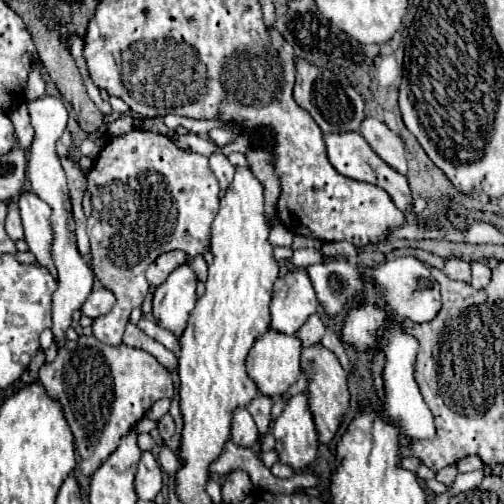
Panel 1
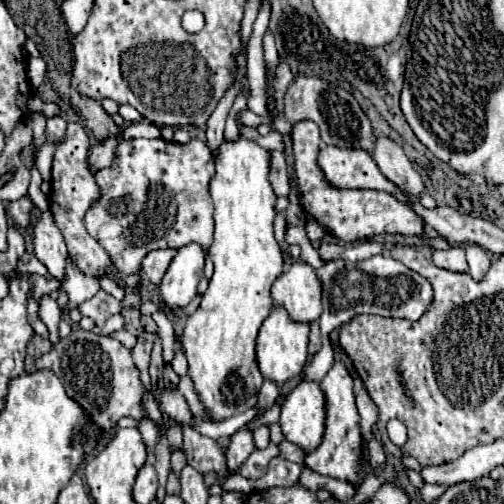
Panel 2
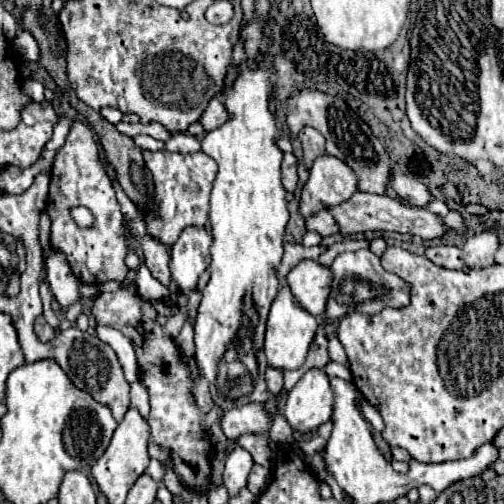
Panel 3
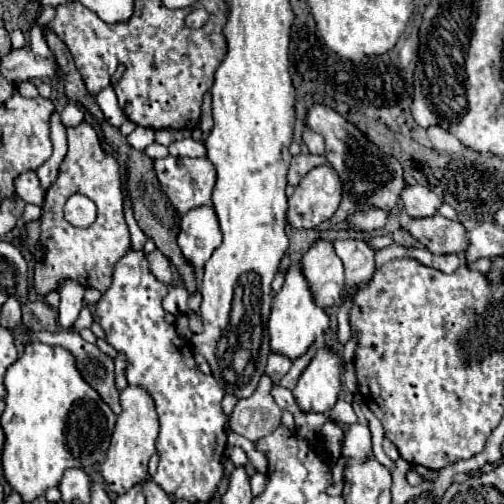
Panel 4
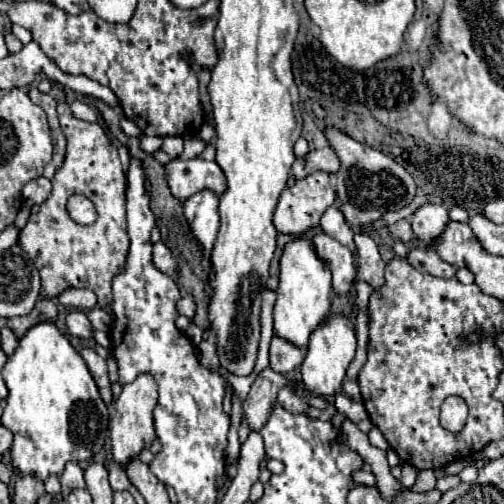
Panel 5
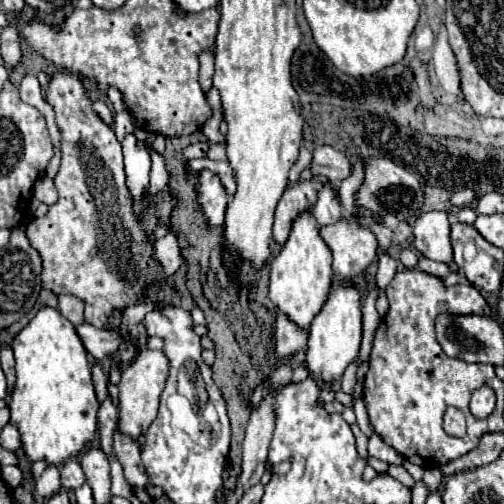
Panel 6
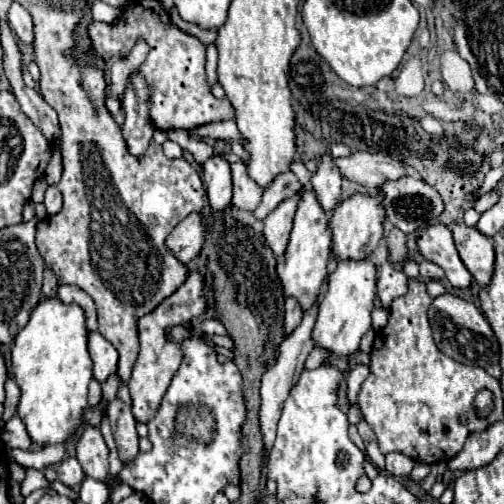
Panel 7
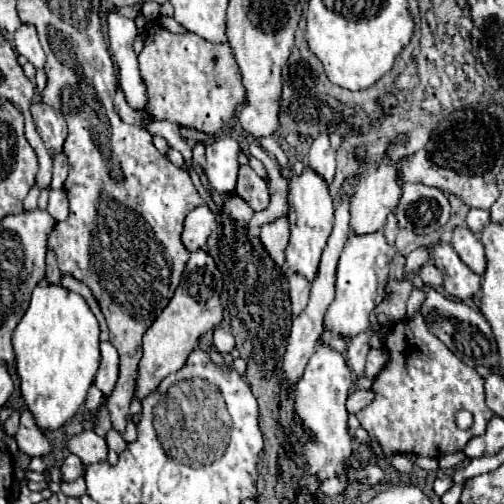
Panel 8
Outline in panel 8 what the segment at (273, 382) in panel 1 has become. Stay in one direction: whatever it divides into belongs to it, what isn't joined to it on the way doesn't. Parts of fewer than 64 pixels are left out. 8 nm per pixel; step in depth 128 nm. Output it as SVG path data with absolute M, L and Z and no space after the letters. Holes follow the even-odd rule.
M306 166L302 174L290 178L290 184L288 184L288 220L290 220L290 242L286 248L286 264L290 266L290 270L304 274L308 280L314 280L316 268L320 262L320 254L322 254L326 240L332 232L334 204L332 204L328 184L310 166Z

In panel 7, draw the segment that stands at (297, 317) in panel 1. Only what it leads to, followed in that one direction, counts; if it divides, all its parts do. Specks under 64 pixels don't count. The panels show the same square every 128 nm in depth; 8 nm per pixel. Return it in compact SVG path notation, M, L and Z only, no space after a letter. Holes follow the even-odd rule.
M376 190L374 194L352 194L348 200L340 202L334 210L334 216L330 218L332 228L332 242L334 242L334 254L336 258L364 258L372 254L376 244L384 238L384 220L386 220L386 208L382 204L384 194L382 190Z

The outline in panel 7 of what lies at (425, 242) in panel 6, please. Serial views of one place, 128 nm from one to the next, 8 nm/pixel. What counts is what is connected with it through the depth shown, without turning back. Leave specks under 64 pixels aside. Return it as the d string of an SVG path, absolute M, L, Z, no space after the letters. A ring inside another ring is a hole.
M442 224L428 226L426 230L418 232L416 242L418 242L420 254L426 260L438 264L446 272L446 280L452 284L452 288L456 288L456 290L470 288L474 278L468 272L468 268L464 266L464 262L460 260L458 250L452 240L452 232L446 226L442 226Z

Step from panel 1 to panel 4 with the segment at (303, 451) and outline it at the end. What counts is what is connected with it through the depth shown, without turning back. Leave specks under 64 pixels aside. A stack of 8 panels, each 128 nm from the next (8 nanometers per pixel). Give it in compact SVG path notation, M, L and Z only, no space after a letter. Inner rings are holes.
M330 346L318 348L316 356L310 360L294 388L294 398L300 408L328 412L338 400L340 374L342 356Z

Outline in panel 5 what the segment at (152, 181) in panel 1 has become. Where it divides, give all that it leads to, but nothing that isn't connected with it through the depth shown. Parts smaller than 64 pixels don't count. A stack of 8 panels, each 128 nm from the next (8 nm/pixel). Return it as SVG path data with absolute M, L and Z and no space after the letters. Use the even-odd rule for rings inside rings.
M202 158L192 160L172 160L166 164L168 168L168 186L172 194L180 200L186 200L192 192L200 188L210 188L218 196L226 192L224 172L216 162L208 162ZM72 196L72 200L68 200L68 214L78 224L92 224L94 204L86 196Z

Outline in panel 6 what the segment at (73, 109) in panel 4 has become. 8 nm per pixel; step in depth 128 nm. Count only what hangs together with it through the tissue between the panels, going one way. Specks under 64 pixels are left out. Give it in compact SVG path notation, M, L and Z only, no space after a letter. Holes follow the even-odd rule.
M96 100L94 102L94 112L108 124L108 126L114 126L114 112L108 108L108 104L104 100Z

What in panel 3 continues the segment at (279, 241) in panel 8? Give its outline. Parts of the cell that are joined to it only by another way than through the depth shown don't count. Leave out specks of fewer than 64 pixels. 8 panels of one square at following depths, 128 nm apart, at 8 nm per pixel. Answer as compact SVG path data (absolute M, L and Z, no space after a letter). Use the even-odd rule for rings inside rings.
M320 156L310 168L310 178L302 188L300 216L310 218L320 210L334 208L356 192L356 176L334 156Z

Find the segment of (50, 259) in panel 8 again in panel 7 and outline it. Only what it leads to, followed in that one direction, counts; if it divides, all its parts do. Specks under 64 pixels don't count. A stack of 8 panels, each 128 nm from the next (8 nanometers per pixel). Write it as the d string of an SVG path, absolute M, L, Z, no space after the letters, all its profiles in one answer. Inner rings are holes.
M46 266L46 270L44 270L44 286L42 286L42 296L44 298L48 298L48 296L56 296L56 292L58 292L58 278L56 278L56 274Z

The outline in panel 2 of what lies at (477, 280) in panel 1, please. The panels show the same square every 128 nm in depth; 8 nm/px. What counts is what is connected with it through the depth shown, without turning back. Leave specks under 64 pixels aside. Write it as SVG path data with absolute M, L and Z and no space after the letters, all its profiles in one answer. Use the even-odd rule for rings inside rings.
M470 244L466 246L466 260L468 260L468 266L470 266L470 274L474 280L482 280L484 274L488 272L492 260L488 258L486 250L476 246L476 244Z

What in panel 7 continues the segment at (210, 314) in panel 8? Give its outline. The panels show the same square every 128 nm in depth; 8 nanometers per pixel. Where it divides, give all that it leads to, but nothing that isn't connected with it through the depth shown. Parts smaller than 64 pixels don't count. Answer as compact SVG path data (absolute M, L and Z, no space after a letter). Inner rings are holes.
M192 270L190 276L186 278L186 282L172 296L168 296L154 312L150 312L148 316L138 320L140 354L138 354L136 366L132 370L132 376L128 380L128 390L130 390L130 398L132 398L132 412L134 412L136 420L140 420L140 422L152 420L172 376L176 374L176 370L182 364L184 354L182 354L180 342L174 342L168 336L168 330L174 326L188 326L192 320L200 318L206 312L206 308L208 308L208 292L204 286L204 278L198 270Z

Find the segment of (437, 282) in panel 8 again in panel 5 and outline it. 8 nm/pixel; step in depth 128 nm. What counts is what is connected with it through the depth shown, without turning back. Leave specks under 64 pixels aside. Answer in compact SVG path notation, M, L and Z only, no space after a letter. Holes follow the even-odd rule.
M412 248L408 254L408 264L412 264L416 270L430 274L430 276L440 276L440 278L452 278L456 274L456 268L448 262L444 262L434 250L430 248Z

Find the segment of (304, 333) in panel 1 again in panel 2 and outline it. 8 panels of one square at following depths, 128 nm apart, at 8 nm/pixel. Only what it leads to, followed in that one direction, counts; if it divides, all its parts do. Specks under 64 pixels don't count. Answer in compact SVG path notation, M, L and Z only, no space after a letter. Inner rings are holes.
M312 322L310 326L312 326L312 330L310 330L310 346L308 346L308 354L314 356L316 352L320 352L322 340L320 340L320 328L318 328L318 322Z

